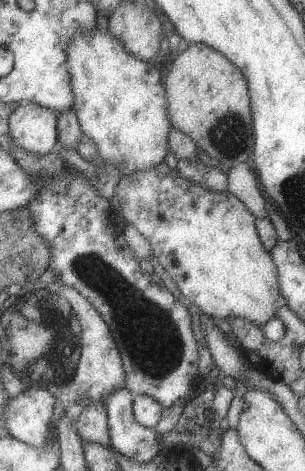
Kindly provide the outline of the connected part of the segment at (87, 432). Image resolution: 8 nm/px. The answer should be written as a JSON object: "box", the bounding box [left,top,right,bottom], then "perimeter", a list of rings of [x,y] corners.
{"box":[76,402,109,447],"perimeter":[[[101,402],[87,405],[77,418],[76,431],[81,441],[108,447],[109,435],[106,419],[106,408]]]}

